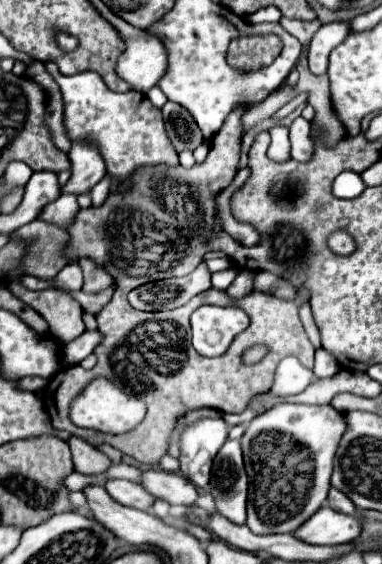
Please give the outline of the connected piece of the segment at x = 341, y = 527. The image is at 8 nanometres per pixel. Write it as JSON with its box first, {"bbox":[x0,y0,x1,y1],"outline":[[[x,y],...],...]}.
{"bbox":[292,507,360,545],"outline":[[[320,507],[292,535],[310,545],[342,545],[358,537],[360,523],[356,517],[338,513],[330,507]]]}

